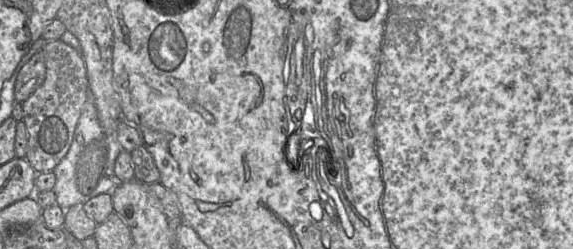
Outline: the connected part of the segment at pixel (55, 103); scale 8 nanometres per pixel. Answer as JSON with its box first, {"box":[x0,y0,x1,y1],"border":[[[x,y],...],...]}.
{"box":[22,39,89,173],"border":[[[60,39],[44,42],[40,50],[46,66],[45,79],[22,103],[23,122],[27,129],[25,159],[36,173],[51,172],[70,149],[75,129],[89,98],[87,71],[82,54]]]}

